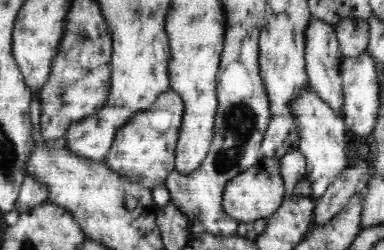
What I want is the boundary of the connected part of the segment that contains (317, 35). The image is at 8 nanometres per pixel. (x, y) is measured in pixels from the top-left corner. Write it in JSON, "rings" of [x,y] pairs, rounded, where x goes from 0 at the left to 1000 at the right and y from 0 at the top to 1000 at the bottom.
{"rings":[[[810,68],[805,76],[807,100],[802,100],[802,124],[797,124],[797,280],[799,280],[799,312],[805,316],[805,348],[823,364],[823,376],[846,408],[854,412],[854,424],[865,428],[865,440],[875,448],[875,456],[885,460],[893,476],[893,460],[888,460],[888,428],[896,424],[896,372],[891,344],[891,304],[885,296],[885,260],[891,252],[891,212],[885,208],[885,180],[875,152],[872,108],[846,92],[833,76],[823,76]]]}

